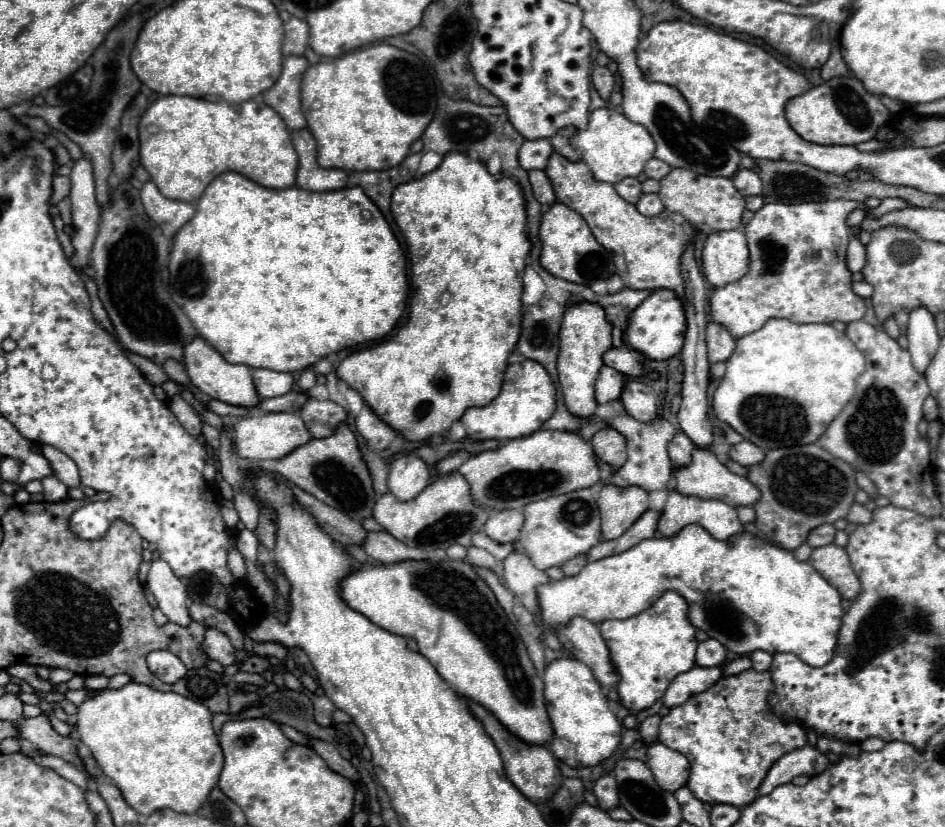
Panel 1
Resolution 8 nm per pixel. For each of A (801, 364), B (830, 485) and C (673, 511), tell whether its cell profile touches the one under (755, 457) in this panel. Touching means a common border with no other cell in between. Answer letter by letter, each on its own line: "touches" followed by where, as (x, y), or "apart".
A: touches (754, 444)
B: touches (758, 462)
C: apart

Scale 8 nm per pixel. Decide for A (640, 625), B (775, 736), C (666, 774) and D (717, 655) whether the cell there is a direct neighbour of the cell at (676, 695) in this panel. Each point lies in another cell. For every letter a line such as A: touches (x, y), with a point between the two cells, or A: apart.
A: touches (674, 678)
B: touches (697, 693)
C: apart
D: touches (708, 666)

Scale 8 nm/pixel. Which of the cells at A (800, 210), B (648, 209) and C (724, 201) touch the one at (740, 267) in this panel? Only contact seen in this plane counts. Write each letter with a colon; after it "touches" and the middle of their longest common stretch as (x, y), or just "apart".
A: touches (748, 263)
B: apart
C: touches (724, 230)

